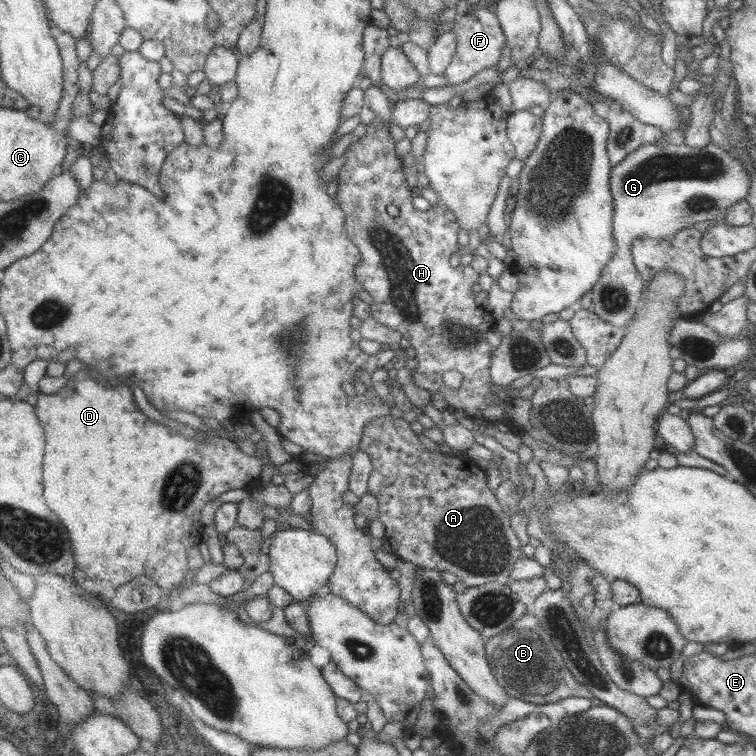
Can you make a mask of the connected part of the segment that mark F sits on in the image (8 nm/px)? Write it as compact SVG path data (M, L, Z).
M491 4L472 8L466 15L459 16L448 29L455 33L458 46L456 46L450 65L441 74L448 80L447 86L465 82L484 68L496 68L501 57L502 46L506 45L506 37L503 36Z

